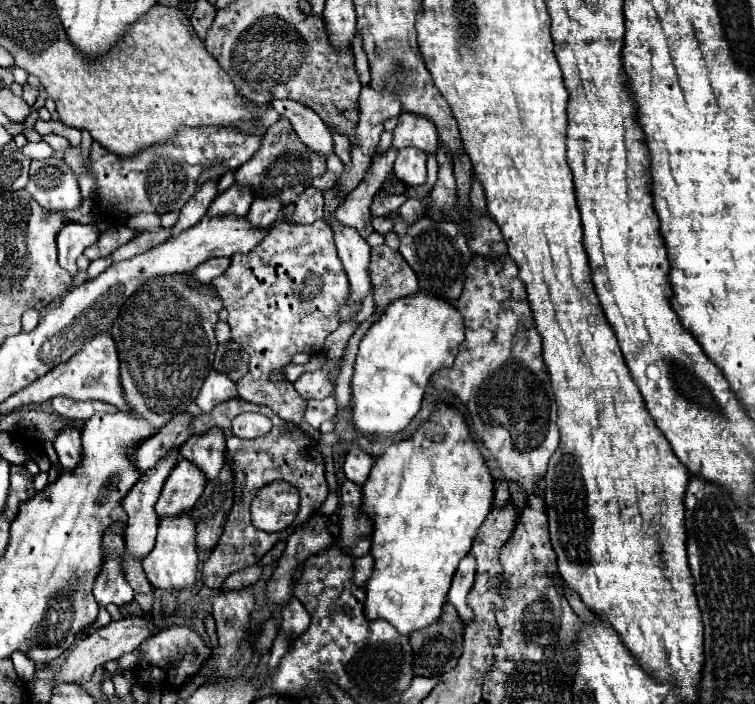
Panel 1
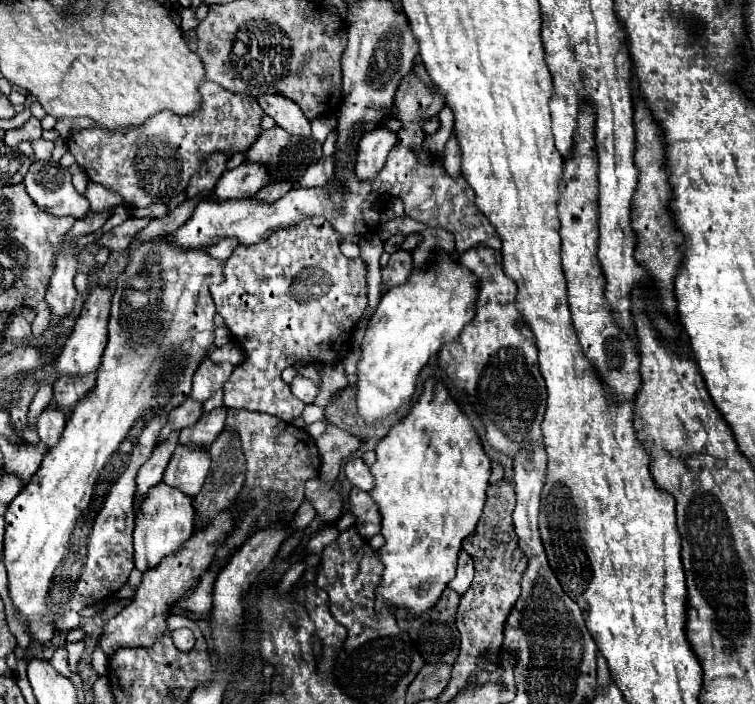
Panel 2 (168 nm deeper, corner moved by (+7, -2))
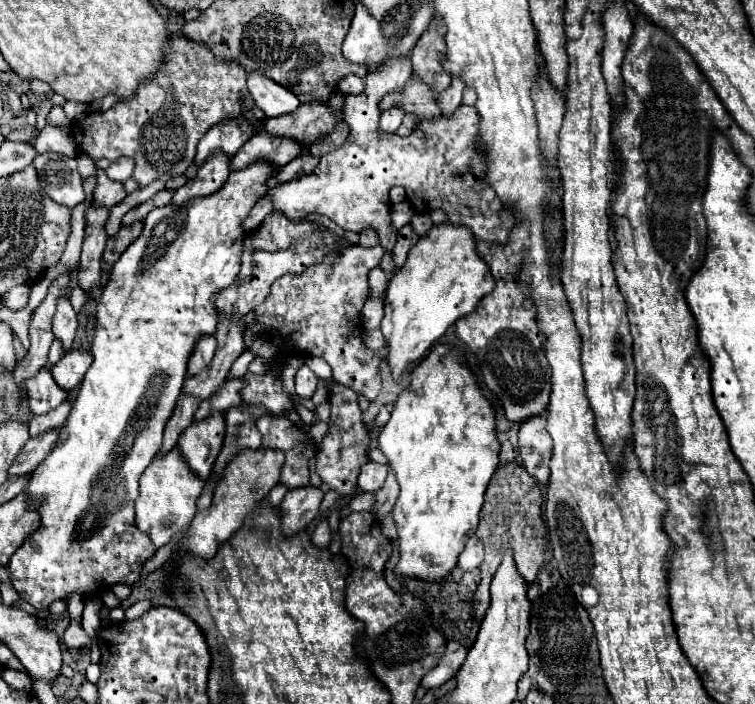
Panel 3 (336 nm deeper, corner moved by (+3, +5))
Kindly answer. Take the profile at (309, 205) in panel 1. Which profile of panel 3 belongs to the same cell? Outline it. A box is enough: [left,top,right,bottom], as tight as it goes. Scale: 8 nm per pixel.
[269,57,515,273]

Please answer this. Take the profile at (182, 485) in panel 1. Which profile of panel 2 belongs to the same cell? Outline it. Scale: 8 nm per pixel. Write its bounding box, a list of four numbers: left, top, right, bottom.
[163,446,209,498]

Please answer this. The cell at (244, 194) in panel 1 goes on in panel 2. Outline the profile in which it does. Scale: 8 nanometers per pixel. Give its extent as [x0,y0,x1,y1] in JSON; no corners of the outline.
[213,164,269,202]

